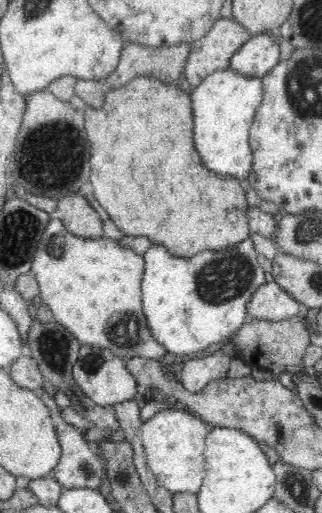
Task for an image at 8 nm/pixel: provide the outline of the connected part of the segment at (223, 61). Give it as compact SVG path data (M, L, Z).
M228 16L215 20L211 30L191 43L184 67L187 81L197 87L208 75L231 67L231 56L253 35Z

